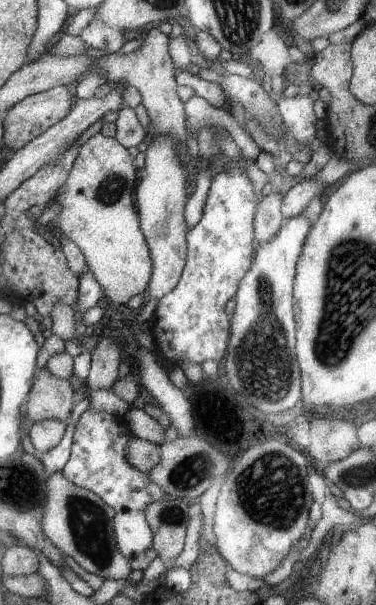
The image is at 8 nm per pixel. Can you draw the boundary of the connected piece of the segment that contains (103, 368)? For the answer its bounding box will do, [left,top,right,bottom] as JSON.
[83,337,120,391]

